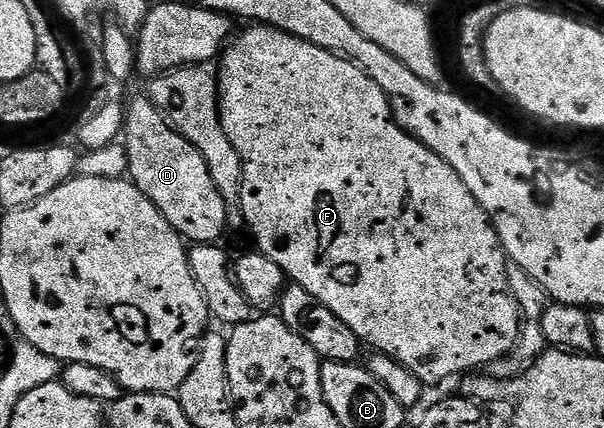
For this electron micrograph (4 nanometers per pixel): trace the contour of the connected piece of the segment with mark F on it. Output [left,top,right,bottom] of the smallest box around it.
[216,23,522,386]

